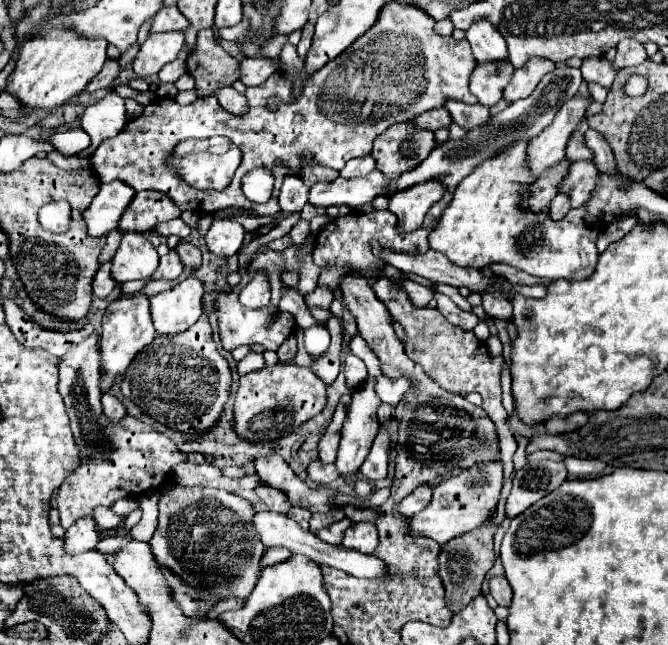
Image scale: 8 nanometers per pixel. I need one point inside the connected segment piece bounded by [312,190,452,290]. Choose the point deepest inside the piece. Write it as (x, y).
(343, 244)

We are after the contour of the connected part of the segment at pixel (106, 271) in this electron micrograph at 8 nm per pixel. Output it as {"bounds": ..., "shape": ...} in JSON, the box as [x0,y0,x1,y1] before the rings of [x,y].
{"bounds":[92,262,116,298],"shape":[[[110,262],[104,264],[102,268],[98,268],[98,272],[94,274],[94,280],[92,280],[92,288],[94,288],[94,296],[98,296],[98,298],[108,298],[114,292],[116,282],[110,276]]]}

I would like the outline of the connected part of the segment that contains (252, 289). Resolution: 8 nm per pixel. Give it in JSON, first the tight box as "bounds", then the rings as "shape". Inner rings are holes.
{"bounds":[240,272,270,308],"shape":[[[264,272],[254,274],[254,278],[242,288],[240,302],[246,308],[264,308],[270,302],[270,282],[268,282],[268,274],[264,274]]]}

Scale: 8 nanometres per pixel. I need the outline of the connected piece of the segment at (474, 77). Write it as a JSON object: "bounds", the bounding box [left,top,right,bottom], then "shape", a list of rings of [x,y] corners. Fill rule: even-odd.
{"bounds":[470,60,514,106],"shape":[[[510,60],[478,62],[470,74],[470,92],[484,106],[494,106],[502,100],[502,92],[514,74]]]}

